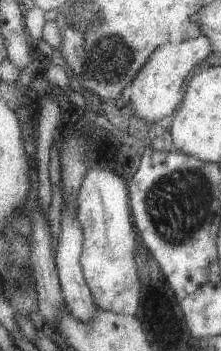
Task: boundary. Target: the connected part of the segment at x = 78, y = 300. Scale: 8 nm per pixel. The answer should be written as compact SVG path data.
M63 200L61 206L61 224L59 244L56 250L56 263L59 269L62 291L66 298L68 310L78 319L89 323L96 315L96 302L91 287L87 284L81 262L84 247L84 230L78 218L80 209L78 206L71 207L65 200Z

